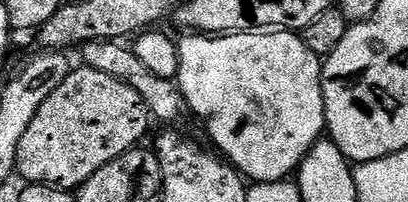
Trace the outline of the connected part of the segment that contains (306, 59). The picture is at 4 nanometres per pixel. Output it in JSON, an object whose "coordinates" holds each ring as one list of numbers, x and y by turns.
{"coordinates":[[253,32,251,34,225,34,223,36,188,36,185,42,179,43,180,47,180,67,176,73,180,95,184,97,184,105,189,111,192,110,204,121,204,126,208,129,208,134,212,137,212,142,217,146,215,149,231,165,240,171,245,179,253,183,278,182,287,179,293,172,299,170,301,160,314,148,316,142,321,141,325,133,324,124,324,97,322,96,322,80,320,72,322,69,321,55,310,52,306,48,303,37,296,32]]}

